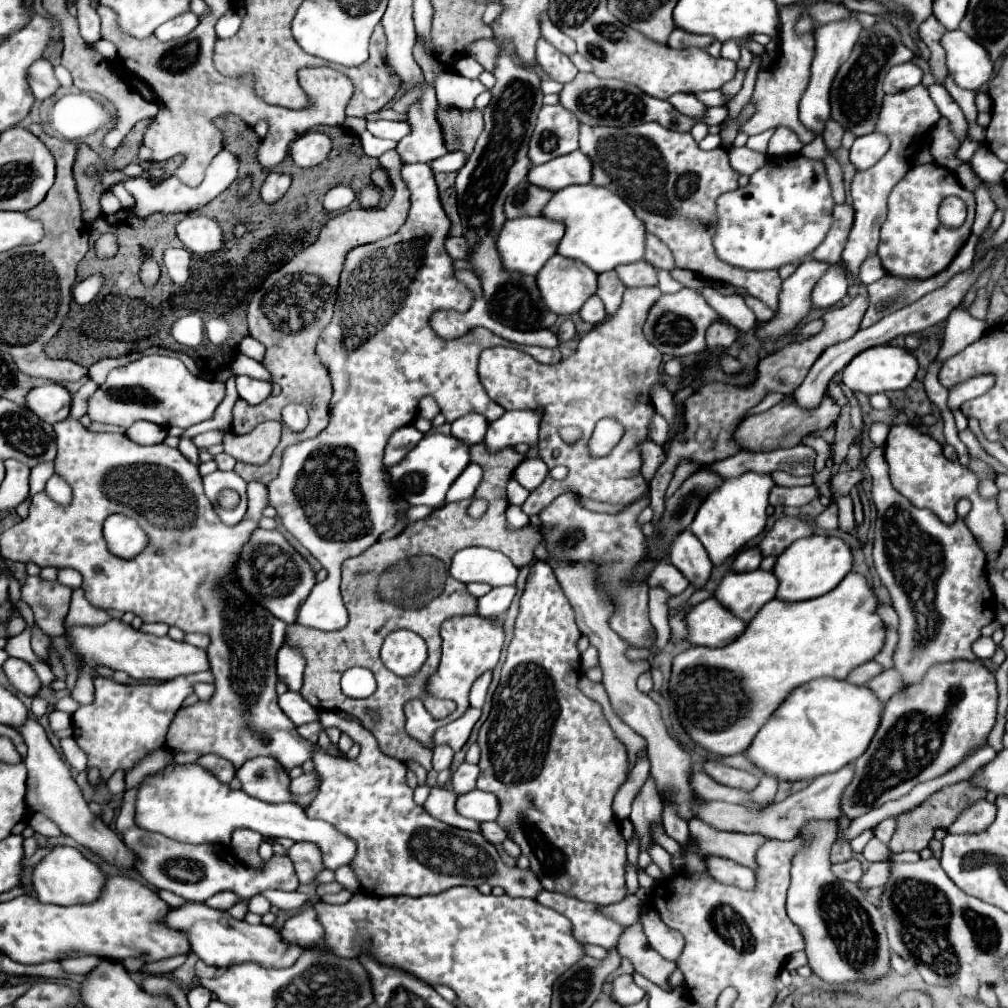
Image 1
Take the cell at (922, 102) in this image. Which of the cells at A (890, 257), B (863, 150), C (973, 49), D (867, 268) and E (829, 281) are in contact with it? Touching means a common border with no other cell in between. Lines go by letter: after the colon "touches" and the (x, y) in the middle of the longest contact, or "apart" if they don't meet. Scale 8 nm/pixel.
A: touches (887, 207)
B: touches (884, 153)
C: apart
D: touches (862, 263)
E: touches (844, 267)

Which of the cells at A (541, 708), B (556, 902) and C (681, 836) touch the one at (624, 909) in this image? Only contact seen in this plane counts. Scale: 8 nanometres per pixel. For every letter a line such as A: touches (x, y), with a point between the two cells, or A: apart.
A: touches (615, 902)
B: touches (610, 918)
C: apart

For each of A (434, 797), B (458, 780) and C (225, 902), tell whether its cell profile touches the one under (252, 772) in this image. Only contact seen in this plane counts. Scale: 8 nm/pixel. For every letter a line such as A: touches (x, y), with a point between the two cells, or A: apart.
A: apart
B: apart
C: apart

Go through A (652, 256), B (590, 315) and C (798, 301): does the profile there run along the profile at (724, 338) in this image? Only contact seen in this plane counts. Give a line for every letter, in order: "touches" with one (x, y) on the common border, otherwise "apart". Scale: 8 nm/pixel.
A: apart
B: apart
C: apart

